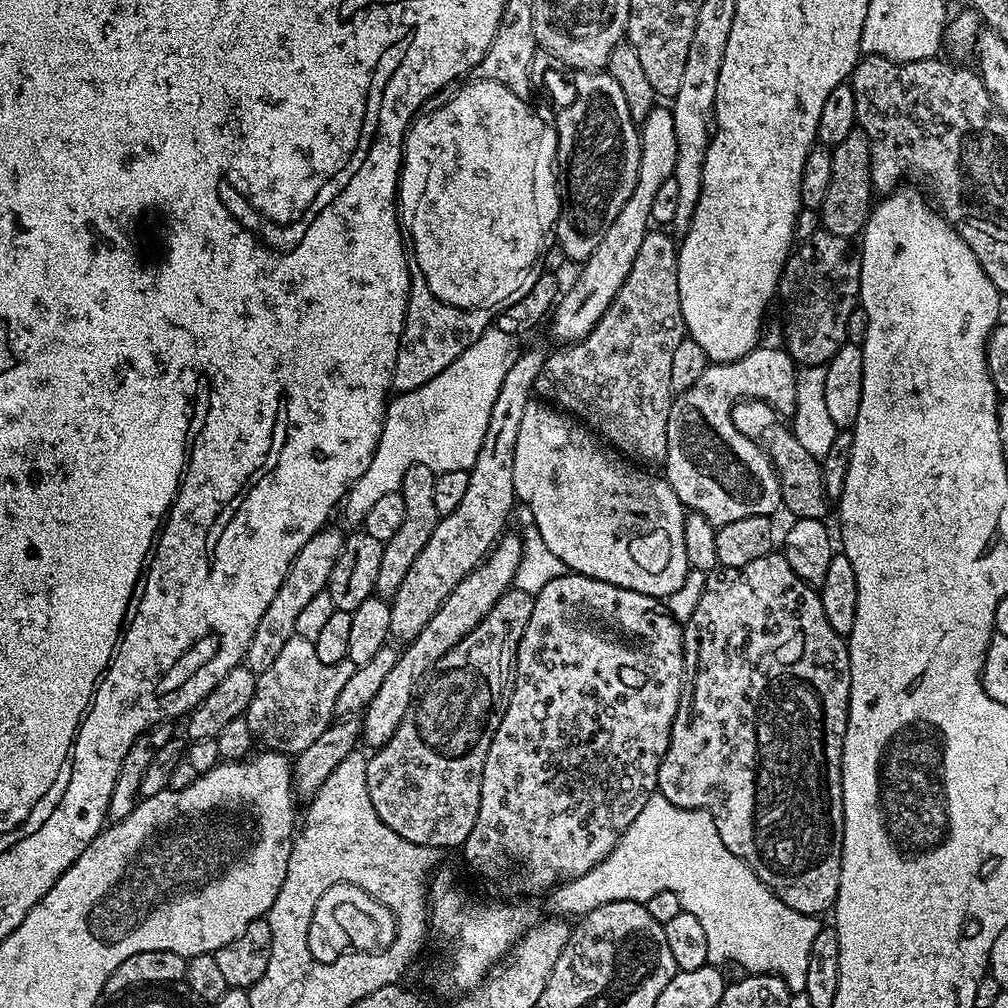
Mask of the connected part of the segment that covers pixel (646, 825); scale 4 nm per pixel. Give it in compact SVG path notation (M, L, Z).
M653 794L642 806L642 814L630 822L626 834L614 846L614 850L594 870L586 870L573 880L565 880L547 893L548 908L556 918L583 918L590 910L602 906L606 902L622 902L623 900L639 900L641 902L654 898L654 894L662 894L662 890L670 890L678 894L681 909L694 918L702 930L706 930L706 946L708 947L708 964L724 966L727 960L733 960L738 967L744 968L748 974L775 974L784 979L789 993L803 992L806 986L806 962L810 962L810 946L814 946L814 938L818 938L822 927L815 916L807 916L798 910L790 910L786 902L767 888L754 871L742 858L730 854L718 838L718 826L714 826L714 818L703 808L679 808L659 794Z

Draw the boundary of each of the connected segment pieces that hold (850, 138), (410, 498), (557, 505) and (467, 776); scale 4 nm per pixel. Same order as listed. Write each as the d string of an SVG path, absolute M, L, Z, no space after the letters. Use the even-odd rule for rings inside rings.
M855 128L842 142L833 145L830 187L820 209L821 227L838 237L857 237L869 218L874 204L872 196L874 189L870 178L869 140L863 131Z
M415 464L406 470L406 474L400 483L400 494L405 499L406 516L398 532L389 541L384 542L382 550L382 567L378 570L378 582L376 583L375 595L391 601L395 596L398 586L402 586L402 578L406 578L406 570L414 566L414 558L422 554L426 542L430 542L430 534L434 534L436 524L441 514L434 506L434 482L437 472L430 466Z
M536 398L526 406L526 414L522 414L522 426L518 430L518 446L514 446L514 490L517 501L528 507L528 512L532 515L531 523L536 526L538 534L546 542L547 549L555 557L560 558L566 568L577 576L589 576L595 580L610 582L614 586L634 590L638 594L669 598L686 582L689 571L686 558L686 534L684 533L686 509L663 475L651 476L648 472L651 471L637 466L632 460L625 458L615 448L605 443L595 431L581 423L575 415L561 411L560 408Z
M515 586L504 592L502 598L498 598L498 602L494 602L490 614L486 614L486 618L482 618L482 622L476 629L470 634L466 634L466 638L462 638L458 642L458 646L451 648L437 662L434 671L427 677L412 711L404 715L398 730L394 730L394 738L390 738L390 742L386 742L368 756L366 784L370 790L370 802L374 802L374 810L378 810L378 818L382 818L382 822L386 822L386 826L390 826L390 830L394 830L394 834L406 838L406 842L421 844L433 850L445 850L444 848L459 849L466 842L470 830L474 830L474 822L478 818L478 806L480 805L482 770L486 766L486 750L490 750L490 742L494 738L494 734L498 730L498 726L508 709L508 700L512 697L512 685L514 683L516 651L522 642L522 634L526 630L526 622L530 622L530 614L533 610L534 596L532 594L524 593Z

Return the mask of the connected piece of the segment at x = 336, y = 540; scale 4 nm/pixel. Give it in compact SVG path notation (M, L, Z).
M328 526L316 532L314 538L310 538L310 542L306 542L302 550L298 550L278 594L274 594L274 602L270 602L266 614L262 614L262 622L258 622L258 630L254 630L254 638L250 638L246 657L246 666L251 672L259 674L274 666L274 658L282 654L282 646L296 631L295 623L298 622L298 614L309 605L312 598L320 596L327 589L328 579L334 570L334 562L338 562L346 539L345 533L342 534L332 527Z

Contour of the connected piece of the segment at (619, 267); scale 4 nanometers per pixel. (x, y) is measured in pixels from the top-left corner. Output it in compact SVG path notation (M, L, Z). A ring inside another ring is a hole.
M641 180L634 186L634 194L622 206L622 214L610 222L610 230L606 230L606 235L602 237L602 242L598 242L598 250L590 254L588 260L583 261L580 277L572 284L572 289L565 291L561 295L554 311L550 316L552 332L560 342L582 341L587 338L595 324L606 313L612 300L619 292L619 288L627 281L631 266L634 264L635 255L642 245L642 240L649 227L648 215L652 212L652 207L658 202L662 189L657 184L652 184L652 192L644 192L644 183Z

